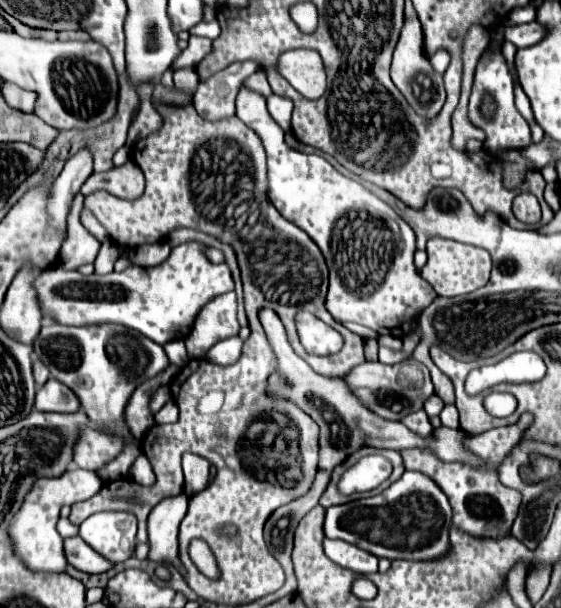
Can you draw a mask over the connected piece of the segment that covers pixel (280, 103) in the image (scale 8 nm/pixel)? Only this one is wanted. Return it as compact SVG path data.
M277 94L267 96L267 110L283 130L289 130L289 120L293 112L293 102L289 98L281 98Z

